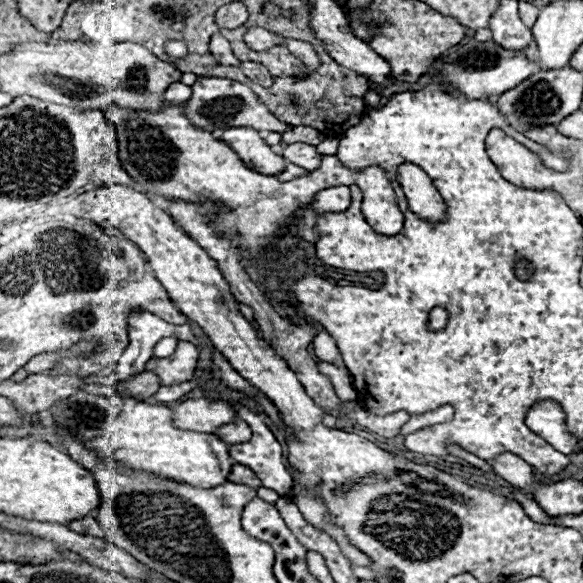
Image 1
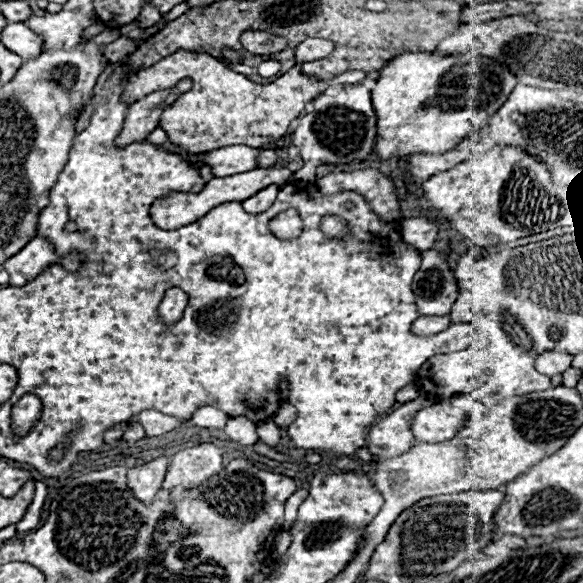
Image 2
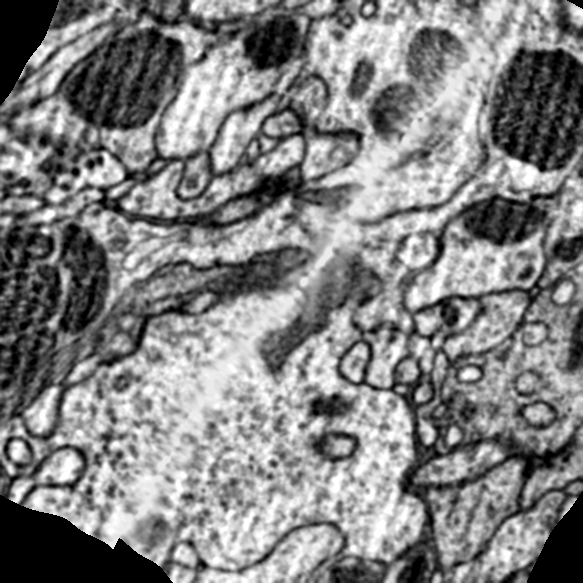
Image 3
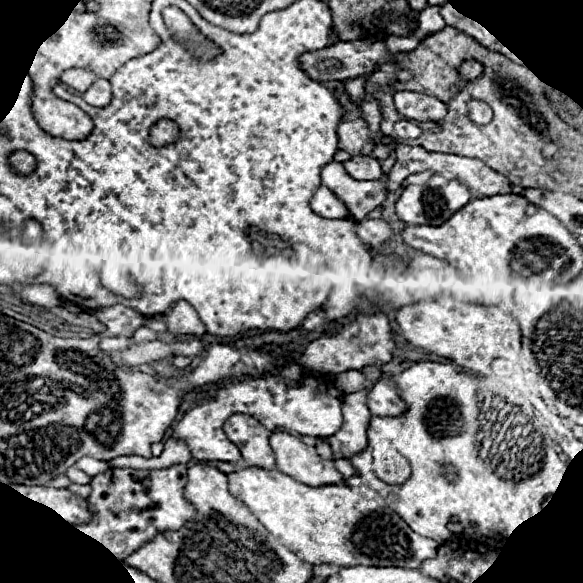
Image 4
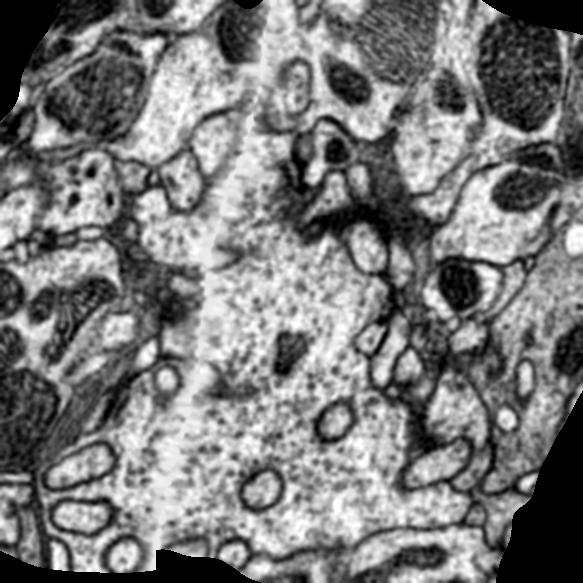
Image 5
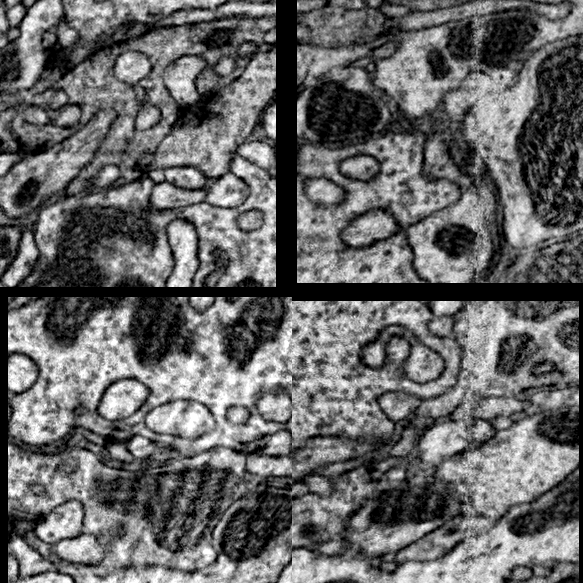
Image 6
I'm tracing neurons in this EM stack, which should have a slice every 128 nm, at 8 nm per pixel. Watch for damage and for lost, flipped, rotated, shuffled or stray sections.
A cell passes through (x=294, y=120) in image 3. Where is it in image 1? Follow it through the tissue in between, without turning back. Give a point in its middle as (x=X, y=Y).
(x=145, y=385)

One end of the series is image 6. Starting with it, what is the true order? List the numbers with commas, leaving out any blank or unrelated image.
6, 2, 5, 4, 3, 1

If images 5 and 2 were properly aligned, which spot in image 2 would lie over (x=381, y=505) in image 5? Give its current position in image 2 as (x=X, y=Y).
(x=106, y=140)

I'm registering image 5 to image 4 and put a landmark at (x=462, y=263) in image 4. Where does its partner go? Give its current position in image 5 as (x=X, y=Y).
(x=447, y=221)

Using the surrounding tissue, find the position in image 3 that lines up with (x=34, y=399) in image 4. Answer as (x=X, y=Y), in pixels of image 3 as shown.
(x=18, y=298)

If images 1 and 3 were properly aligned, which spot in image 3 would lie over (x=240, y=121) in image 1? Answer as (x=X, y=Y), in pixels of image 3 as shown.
(x=470, y=317)

